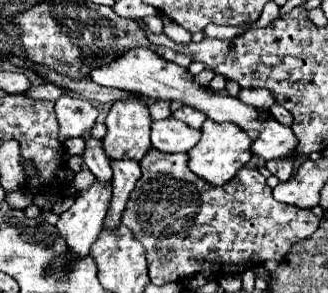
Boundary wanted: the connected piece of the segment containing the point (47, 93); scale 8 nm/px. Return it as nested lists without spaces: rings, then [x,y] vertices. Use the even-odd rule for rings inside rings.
[[[46,83],[39,86],[31,86],[25,95],[33,99],[44,99],[50,101],[57,101],[64,92],[55,85]]]

